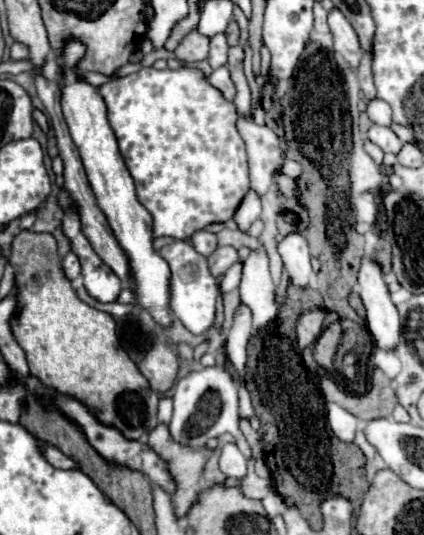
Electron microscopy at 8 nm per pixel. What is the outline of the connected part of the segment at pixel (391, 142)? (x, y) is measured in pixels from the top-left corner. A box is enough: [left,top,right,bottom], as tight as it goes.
[368,126,402,154]

